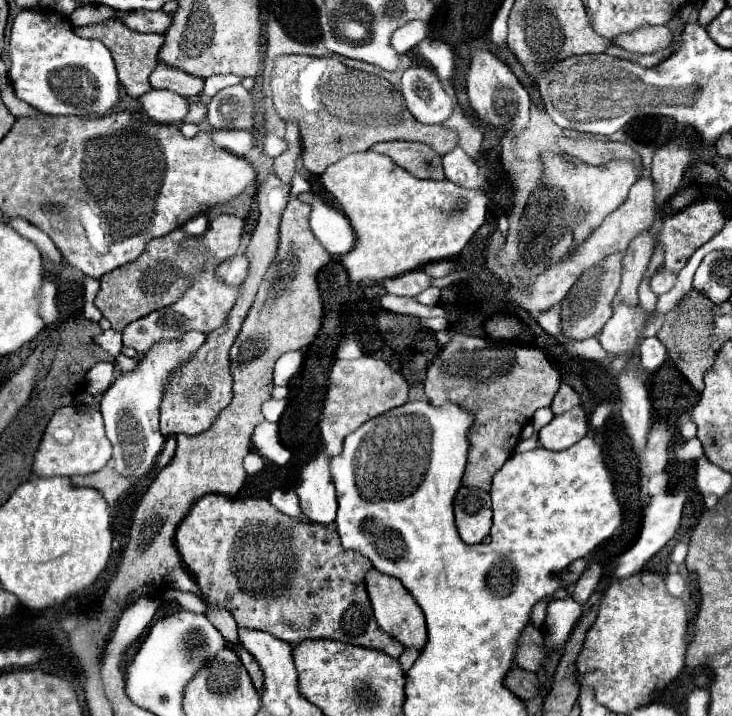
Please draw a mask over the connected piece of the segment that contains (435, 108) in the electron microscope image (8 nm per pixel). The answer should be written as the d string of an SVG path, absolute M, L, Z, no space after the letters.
M428 66L404 70L402 94L408 110L422 124L442 124L452 114L452 100L444 92L436 72Z

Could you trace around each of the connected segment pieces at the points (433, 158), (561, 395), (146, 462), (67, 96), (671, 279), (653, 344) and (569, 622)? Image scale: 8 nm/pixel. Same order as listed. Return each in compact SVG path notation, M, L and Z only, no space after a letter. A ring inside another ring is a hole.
M380 142L372 150L390 156L398 166L408 170L416 178L444 180L442 156L436 154L430 146L420 142Z
M562 384L558 394L554 396L554 402L552 402L552 412L558 416L562 412L568 412L572 410L574 406L580 406L580 396L574 392L574 388L570 388L568 384Z
M190 330L178 342L160 342L156 350L144 354L134 372L122 374L106 392L100 402L100 412L106 424L106 436L114 446L112 460L118 474L132 474L132 478L142 478L150 472L156 456L164 446L164 436L158 430L158 406L168 384L170 372L178 370L204 342L206 334Z
M20 12L14 18L12 32L10 32L10 46L8 46L10 70L8 78L12 80L14 92L18 98L40 110L48 116L104 116L112 112L120 100L120 82L114 68L114 60L110 50L102 42L90 42L74 34L70 22L60 14L48 12Z
M660 270L660 272L656 272L656 274L652 276L650 288L652 288L652 292L654 292L656 296L660 296L660 294L668 292L668 290L674 286L674 282L676 282L676 274L664 274L664 270Z
M644 338L638 346L640 364L646 370L658 370L666 362L666 346L658 338Z
M574 598L550 600L544 622L544 636L548 630L548 644L567 642L580 616L582 616L582 606Z

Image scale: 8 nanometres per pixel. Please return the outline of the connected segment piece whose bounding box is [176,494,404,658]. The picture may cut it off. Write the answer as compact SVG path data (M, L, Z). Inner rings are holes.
M210 494L192 506L176 532L176 546L178 542L182 562L190 572L194 572L204 600L210 602L210 606L228 610L244 628L270 632L290 644L326 638L380 650L392 658L398 658L404 650L404 646L396 638L388 636L374 620L364 584L366 570L372 570L372 562L356 550L344 550L336 530L280 514L266 498L240 500Z

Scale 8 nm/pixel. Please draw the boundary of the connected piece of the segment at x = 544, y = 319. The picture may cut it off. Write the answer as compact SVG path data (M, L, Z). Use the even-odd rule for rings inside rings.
M550 308L538 316L538 324L556 340L564 340L564 334L560 330L560 308Z

